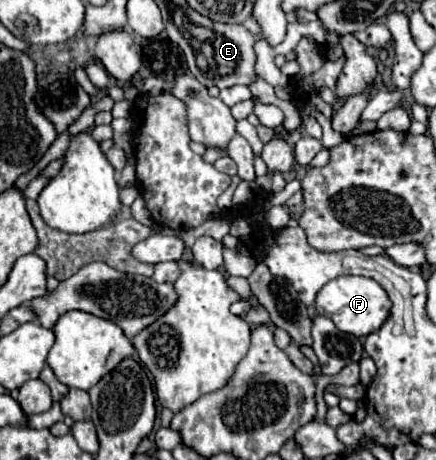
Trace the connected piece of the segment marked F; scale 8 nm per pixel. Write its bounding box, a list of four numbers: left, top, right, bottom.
[316,276,392,338]

